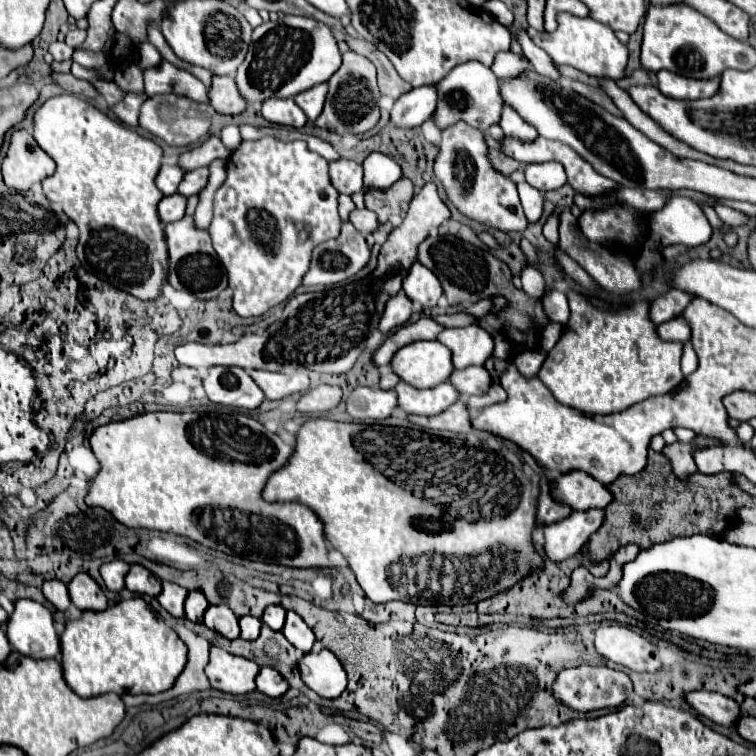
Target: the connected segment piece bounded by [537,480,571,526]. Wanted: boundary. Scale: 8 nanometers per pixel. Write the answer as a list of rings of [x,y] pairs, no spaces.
[[[547,480],[541,486],[541,494],[539,494],[539,508],[537,508],[537,526],[549,526],[557,520],[563,520],[567,514],[571,512],[569,506],[563,506],[559,502],[555,502],[549,494],[547,488]]]

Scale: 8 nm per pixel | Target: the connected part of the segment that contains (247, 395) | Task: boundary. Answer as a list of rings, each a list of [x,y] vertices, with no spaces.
[[[237,366],[209,368],[207,376],[203,378],[203,386],[207,398],[215,404],[255,410],[265,400],[263,390],[243,368]]]

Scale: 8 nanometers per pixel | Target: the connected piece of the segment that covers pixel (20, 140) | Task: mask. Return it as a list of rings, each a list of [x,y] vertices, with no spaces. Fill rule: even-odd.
[[[15,130],[1,170],[7,186],[13,190],[29,190],[31,184],[55,172],[55,162],[39,148],[27,130]]]

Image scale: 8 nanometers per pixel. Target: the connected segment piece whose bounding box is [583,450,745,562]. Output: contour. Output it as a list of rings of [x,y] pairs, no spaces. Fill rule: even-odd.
[[[649,450],[647,466],[637,474],[621,474],[615,482],[607,484],[613,494],[611,504],[605,508],[605,518],[601,528],[583,546],[583,556],[591,562],[603,562],[613,556],[621,544],[637,544],[647,550],[653,544],[669,542],[679,536],[721,536],[727,526],[727,518],[735,514],[737,496],[745,494],[731,482],[731,474],[711,474],[705,476],[695,472],[695,478],[681,482],[673,476],[669,460],[661,452]]]

